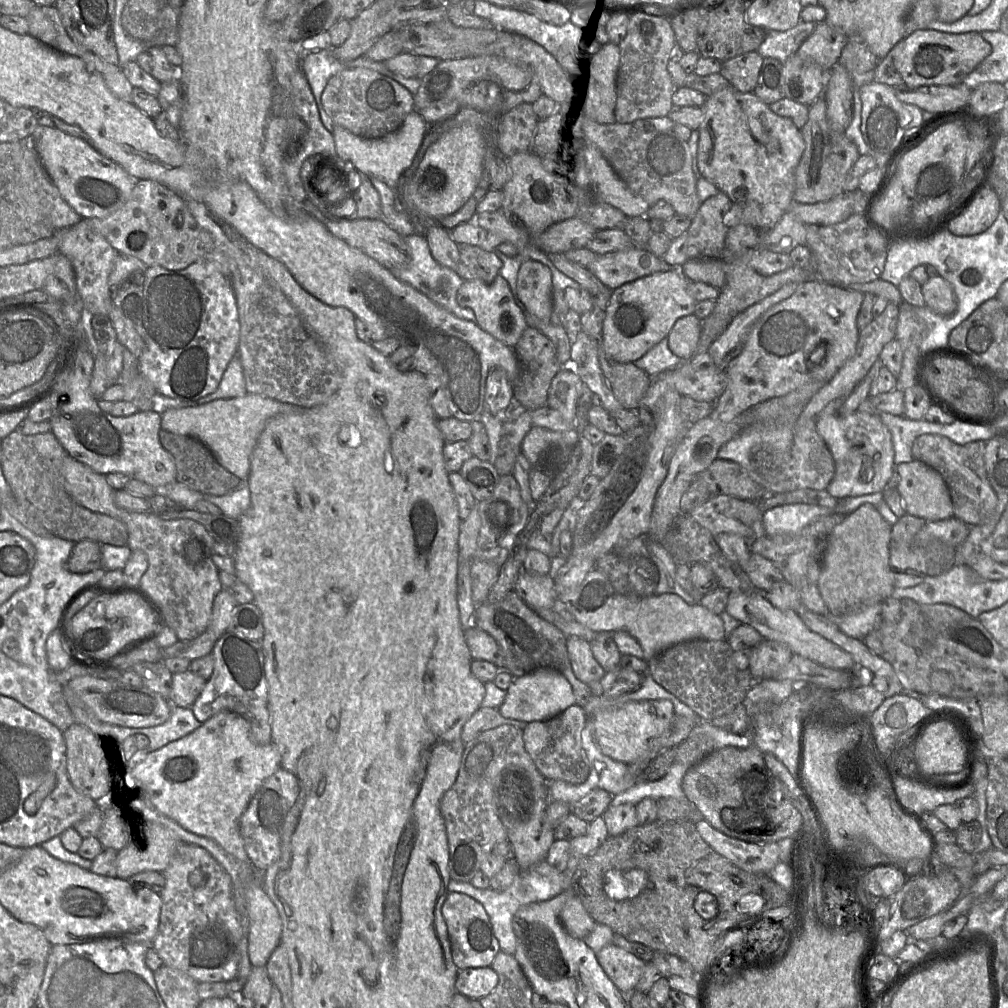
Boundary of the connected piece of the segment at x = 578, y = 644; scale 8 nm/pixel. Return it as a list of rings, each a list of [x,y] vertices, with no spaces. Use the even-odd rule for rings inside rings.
[[[567,636],[567,650],[575,676],[585,684],[601,680],[605,670],[596,661],[591,643],[577,636]]]

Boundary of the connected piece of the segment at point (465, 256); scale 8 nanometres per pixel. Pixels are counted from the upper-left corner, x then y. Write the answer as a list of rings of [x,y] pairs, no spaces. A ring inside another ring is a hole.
[[[459,245],[460,258],[456,272],[464,280],[492,282],[499,274],[502,261],[494,251],[485,251],[478,245]]]

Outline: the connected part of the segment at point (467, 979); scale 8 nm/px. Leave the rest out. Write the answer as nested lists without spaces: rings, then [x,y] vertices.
[[[489,967],[467,968],[459,970],[456,992],[471,999],[480,999],[491,993],[498,983],[497,973]]]

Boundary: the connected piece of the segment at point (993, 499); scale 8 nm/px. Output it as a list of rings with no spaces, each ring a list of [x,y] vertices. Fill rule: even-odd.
[[[922,434],[918,436],[911,448],[914,460],[919,460],[937,471],[944,479],[952,500],[953,514],[968,526],[983,524],[988,519],[997,517],[1002,512],[1001,500],[997,498],[996,493],[991,488],[985,470],[984,464],[984,443],[981,441],[973,441],[964,445],[959,445],[946,437],[934,434]]]

